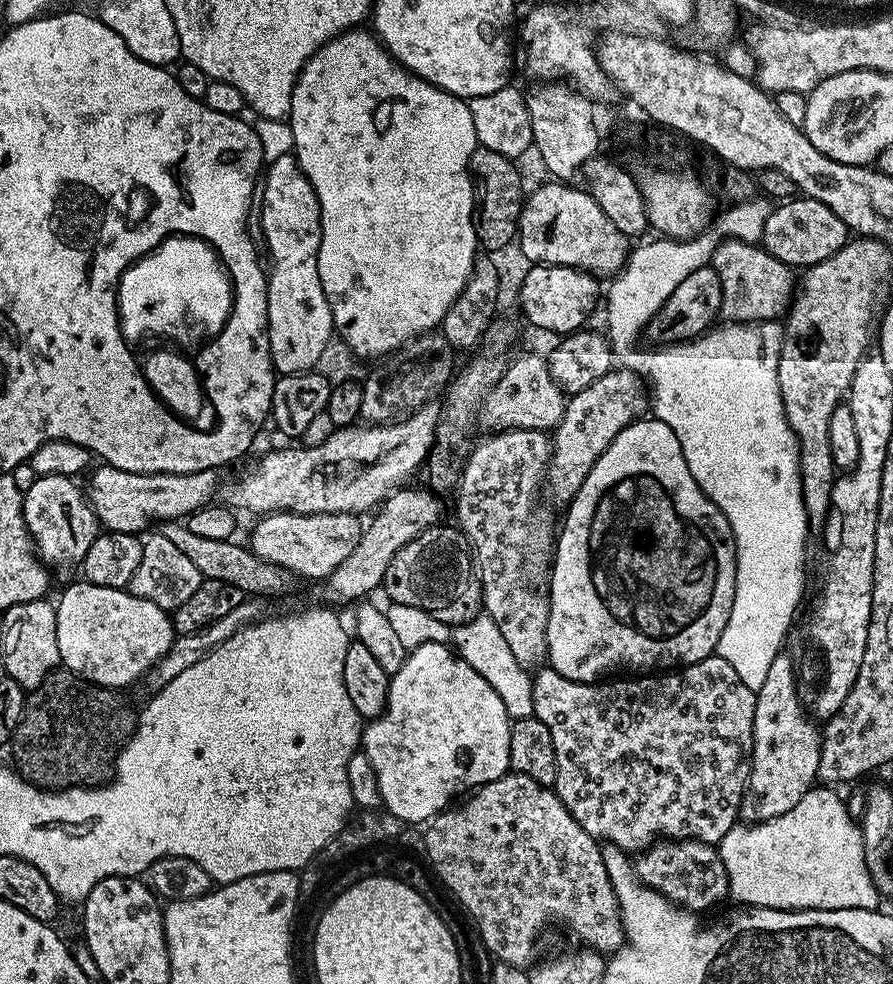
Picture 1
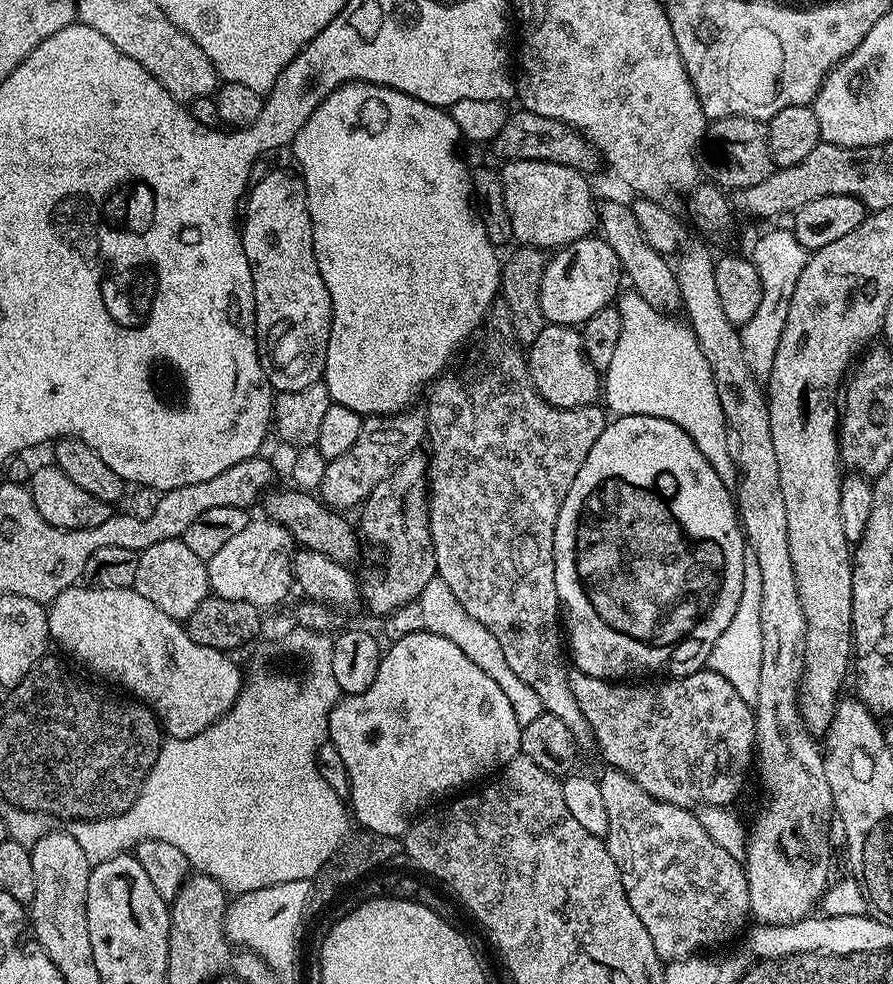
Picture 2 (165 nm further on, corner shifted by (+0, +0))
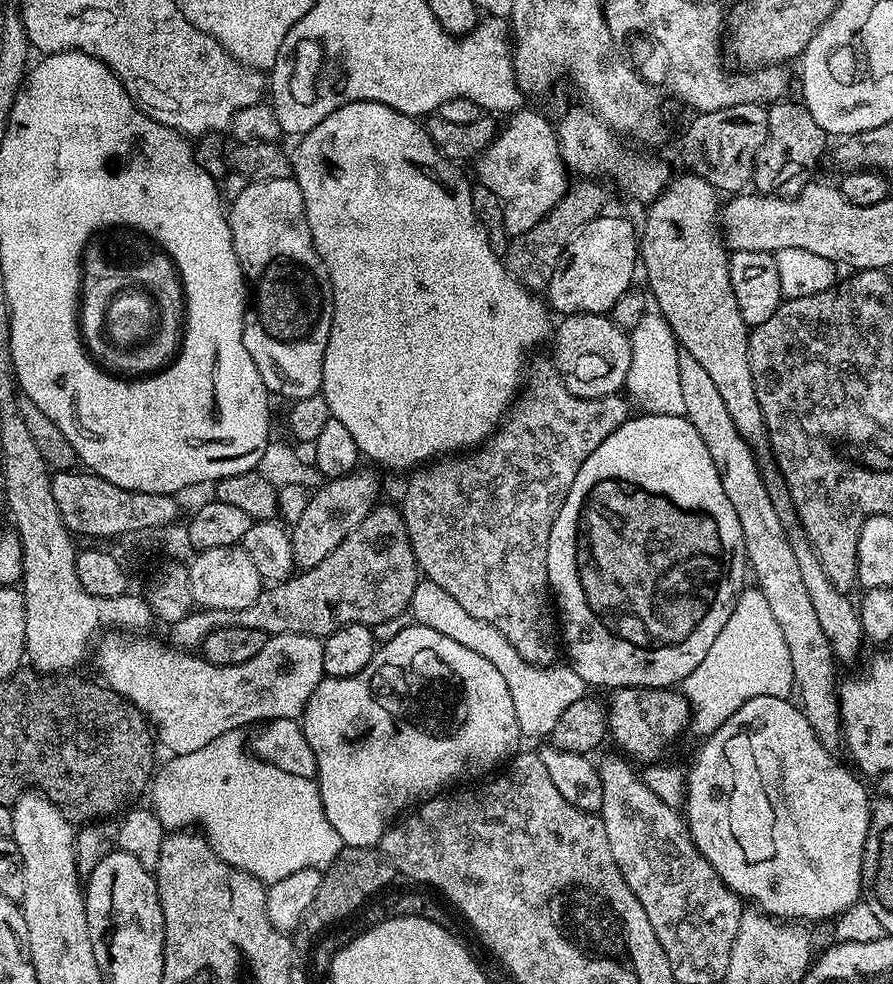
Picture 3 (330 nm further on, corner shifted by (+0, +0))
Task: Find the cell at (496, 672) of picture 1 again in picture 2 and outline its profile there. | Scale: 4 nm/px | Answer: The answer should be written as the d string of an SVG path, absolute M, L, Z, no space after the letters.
M438 578L426 582L426 590L422 590L418 603L422 606L424 631L433 632L442 638L450 638L450 642L454 642L454 646L458 646L458 650L462 650L462 654L466 654L466 658L474 662L474 666L479 666L488 677L494 678L496 685L502 689L502 694L506 694L506 699L514 709L514 718L518 718L520 725L534 722L534 718L545 712L538 694L534 694L534 690L530 690L530 686L526 686L526 682L522 682L522 678L518 678L518 674L510 670L506 657L502 654L502 646L498 646L494 634L490 634L490 630L486 630L486 626L482 626L478 618L470 618L470 614L462 610L462 602L454 598L454 593L450 586L446 586L446 582Z

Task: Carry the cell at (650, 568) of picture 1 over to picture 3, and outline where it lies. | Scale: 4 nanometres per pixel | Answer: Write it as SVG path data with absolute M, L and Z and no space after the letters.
M633 415L625 424L618 426L618 430L614 430L614 434L610 434L610 438L606 438L606 442L602 442L602 446L598 446L598 450L594 450L594 454L590 454L590 458L586 458L586 462L582 462L582 470L578 470L578 474L574 478L574 486L570 486L570 494L566 494L566 502L562 502L562 510L558 510L558 518L554 518L554 526L550 530L550 542L548 543L548 582L555 599L558 601L559 615L560 612L564 615L564 624L562 620L562 640L563 643L564 640L568 643L567 663L576 671L578 678L584 680L585 685L597 684L600 688L608 688L607 690L618 688L672 688L679 685L690 674L690 670L694 670L694 666L698 666L698 662L702 662L702 658L706 658L710 646L714 646L714 638L718 638L722 626L726 626L726 618L730 618L737 598L740 597L741 592L746 587L746 581L744 581L746 557L744 555L742 525L738 523L738 514L734 514L734 506L730 506L730 498L726 498L726 490L722 490L722 478L714 466L714 458L710 458L710 450L706 450L706 442L702 442L698 430L694 430L694 426L684 416L639 415Z

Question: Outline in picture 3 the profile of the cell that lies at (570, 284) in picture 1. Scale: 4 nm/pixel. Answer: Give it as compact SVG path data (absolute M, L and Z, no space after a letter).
M595 216L583 230L566 246L558 266L554 270L554 278L550 278L546 289L546 300L553 313L571 314L573 312L602 312L611 313L614 302L622 298L629 288L633 287L632 280L638 276L638 228L624 216Z

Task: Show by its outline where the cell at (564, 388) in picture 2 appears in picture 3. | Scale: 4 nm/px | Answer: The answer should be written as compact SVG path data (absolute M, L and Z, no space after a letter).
M573 312L555 325L556 356L554 367L566 390L578 398L617 395L627 385L632 342L629 333L602 312Z

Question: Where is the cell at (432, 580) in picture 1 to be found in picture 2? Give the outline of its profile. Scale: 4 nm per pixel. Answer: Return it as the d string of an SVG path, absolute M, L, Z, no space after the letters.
M291 490L292 492L269 491L263 497L263 515L278 526L282 526L291 534L293 541L301 549L309 548L318 554L326 554L326 558L337 560L345 566L355 565L355 560L360 556L361 537L357 529L347 520L347 515L333 510L317 498L311 491Z

